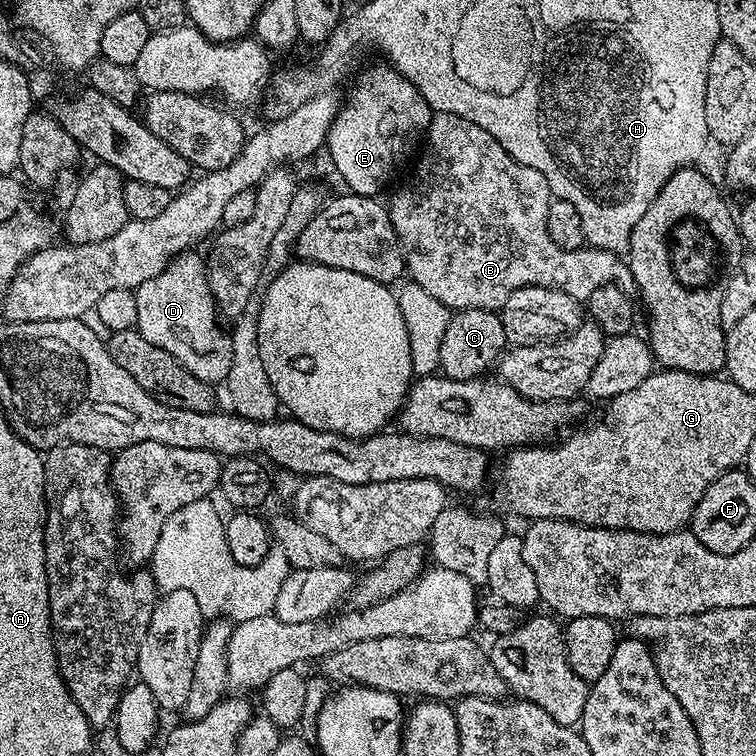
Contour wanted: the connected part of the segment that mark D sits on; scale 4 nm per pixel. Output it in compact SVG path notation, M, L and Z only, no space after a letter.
M181 254L168 267L154 278L142 282L134 289L136 301L138 302L138 322L136 328L154 346L166 350L166 354L173 356L179 364L194 378L202 378L207 384L216 386L224 382L228 376L231 366L232 342L229 333L220 329L220 324L216 321L218 309L216 299L212 296L212 291L208 285L208 273L203 259L200 260L193 254Z

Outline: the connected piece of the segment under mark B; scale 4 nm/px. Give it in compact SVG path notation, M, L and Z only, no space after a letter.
M437 112L433 115L428 131L422 140L423 147L428 147L424 153L421 151L420 165L416 168L416 173L409 178L408 184L404 184L392 196L392 204L387 205L388 213L392 219L394 230L398 234L400 248L404 252L404 267L411 283L422 286L422 290L427 290L429 294L434 294L438 302L442 302L450 310L463 310L465 308L487 308L489 310L499 310L504 307L506 298L514 294L514 290L519 288L547 288L549 285L555 286L561 292L570 294L570 298L586 302L590 298L593 288L601 288L604 284L619 284L621 288L628 290L633 287L632 275L628 269L627 263L617 253L607 252L601 248L585 246L578 250L562 250L554 238L550 238L550 230L546 226L546 214L548 205L552 203L554 194L548 188L546 178L538 170L530 166L522 166L494 138L494 134L486 134L482 126L470 122L466 118L458 118L458 114L446 114Z

